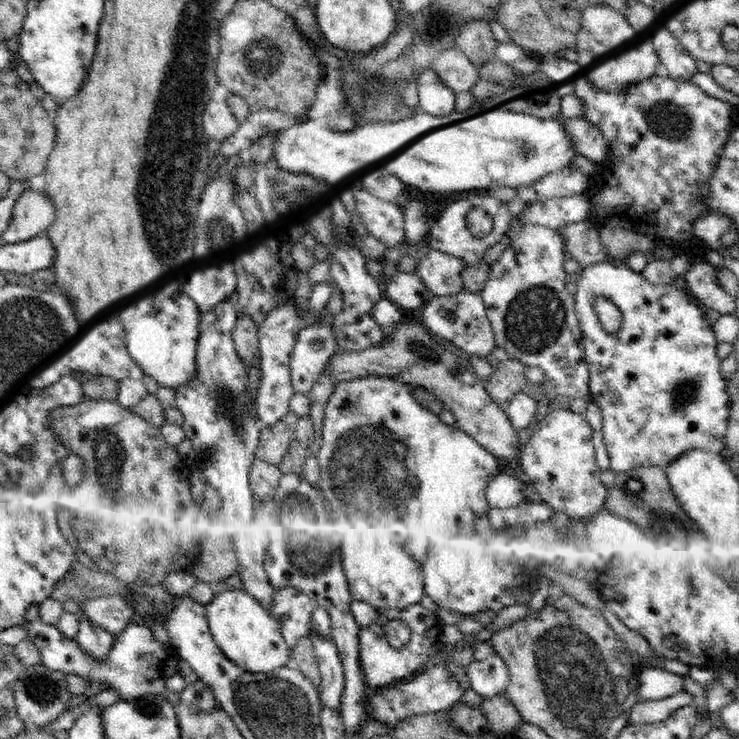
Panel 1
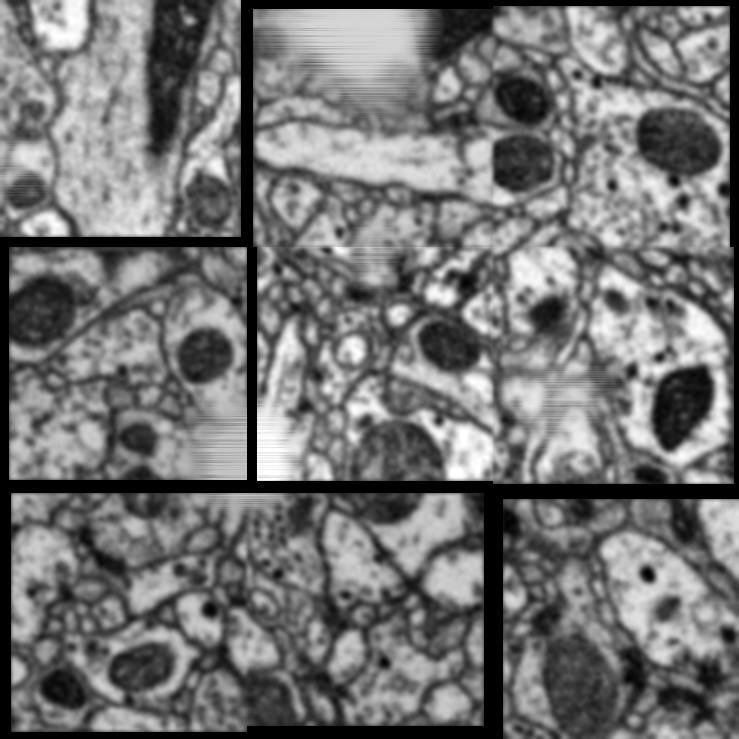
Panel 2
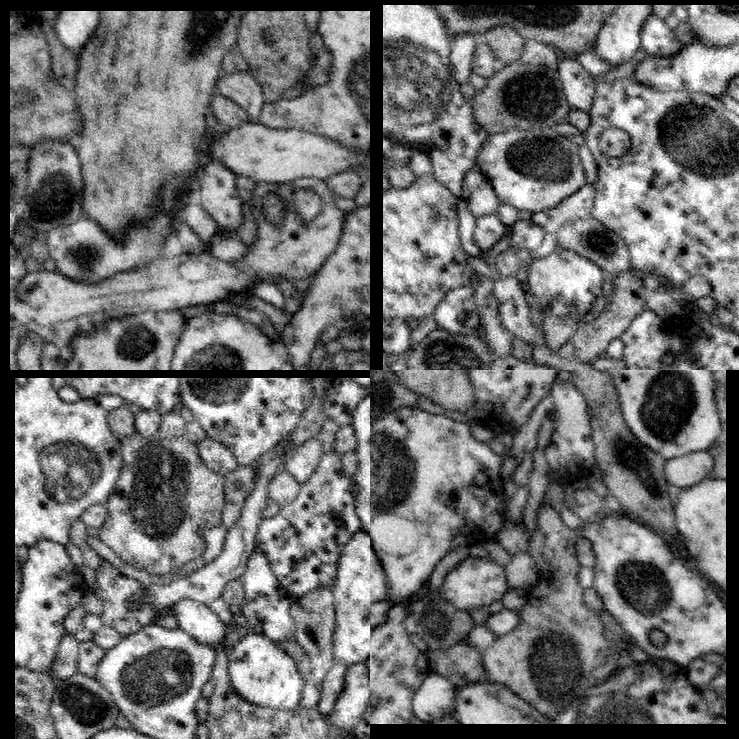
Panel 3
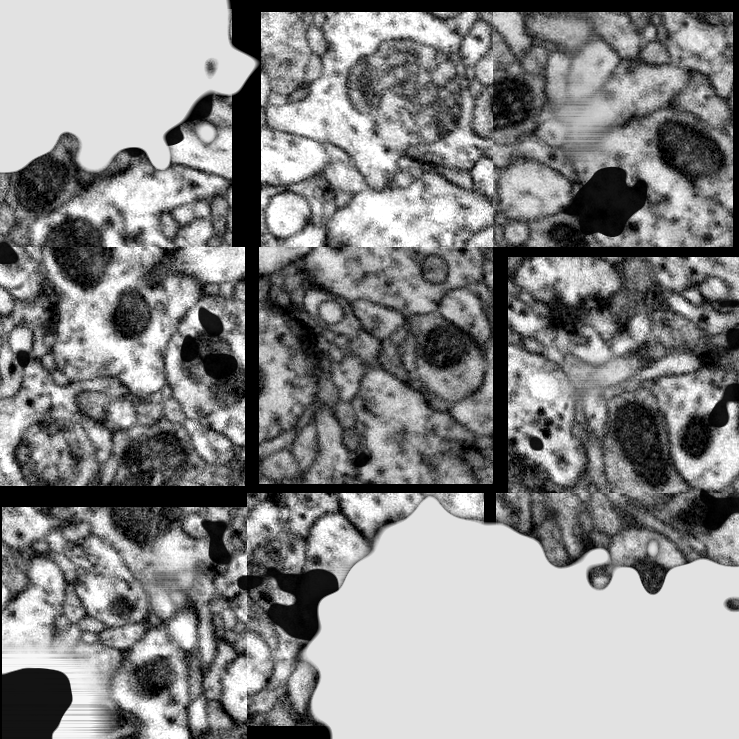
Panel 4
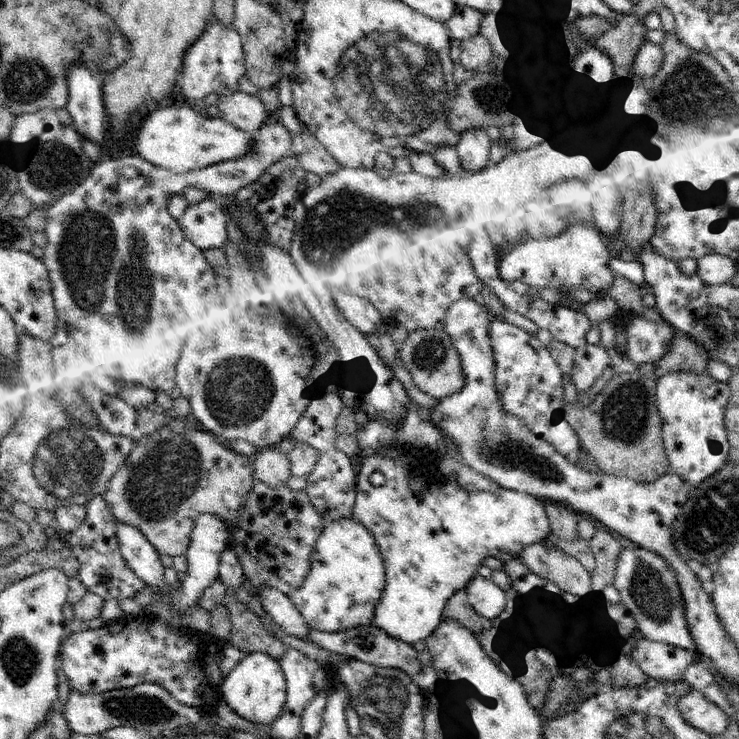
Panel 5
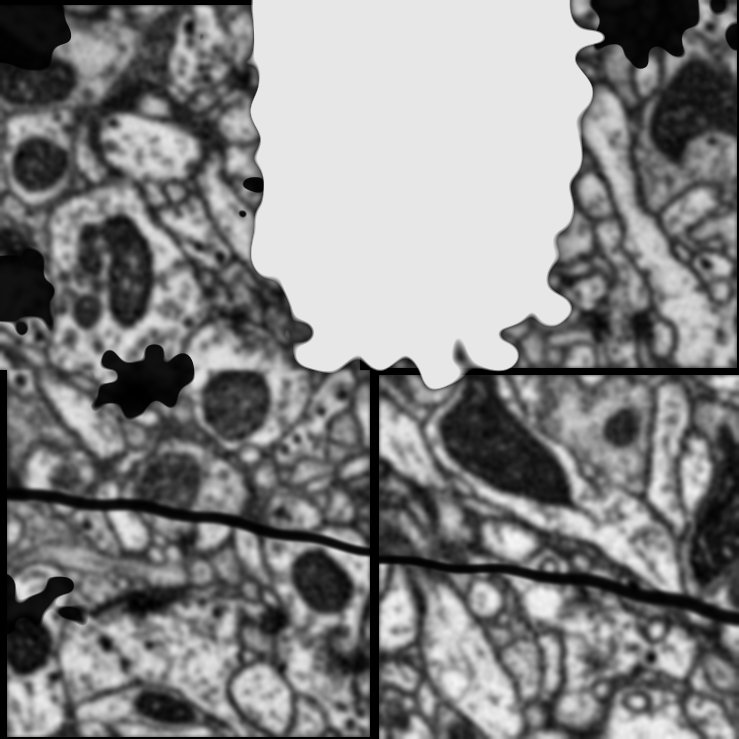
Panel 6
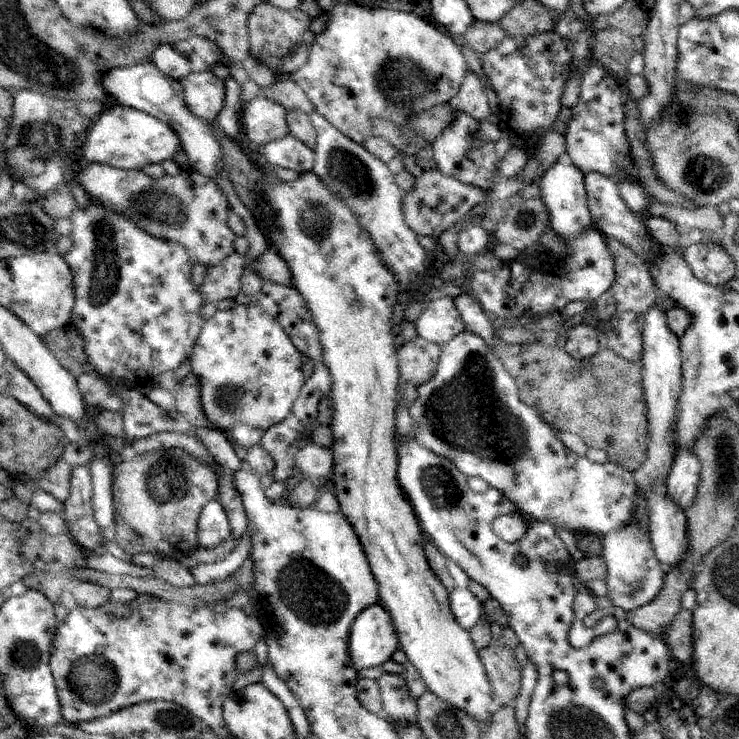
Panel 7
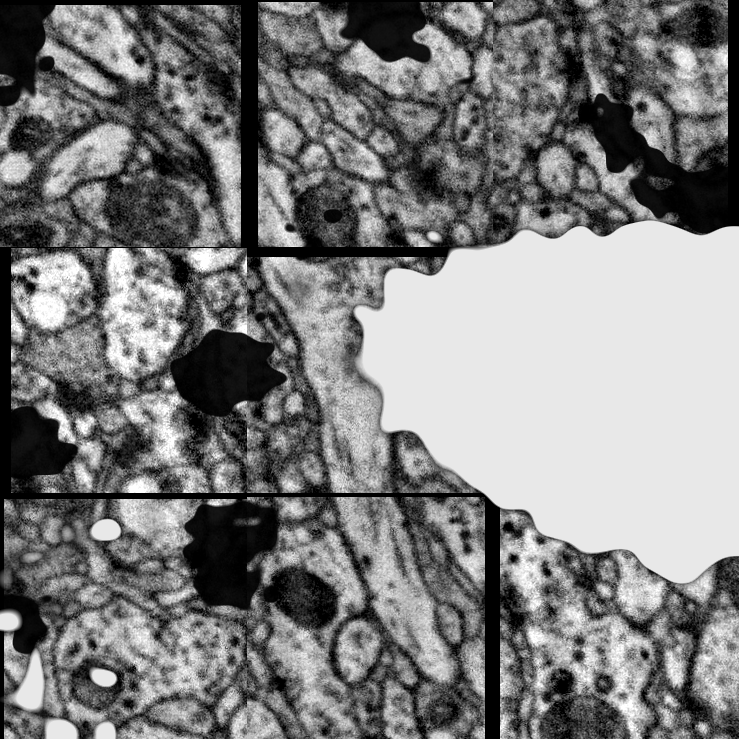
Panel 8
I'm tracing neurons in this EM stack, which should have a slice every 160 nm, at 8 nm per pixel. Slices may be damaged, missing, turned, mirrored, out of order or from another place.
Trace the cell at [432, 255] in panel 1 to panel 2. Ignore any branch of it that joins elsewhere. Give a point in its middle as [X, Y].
[662, 183]

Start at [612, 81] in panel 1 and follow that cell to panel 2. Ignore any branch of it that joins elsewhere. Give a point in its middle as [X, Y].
[596, 39]

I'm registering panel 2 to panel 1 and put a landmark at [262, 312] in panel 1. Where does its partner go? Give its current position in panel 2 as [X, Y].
[292, 320]

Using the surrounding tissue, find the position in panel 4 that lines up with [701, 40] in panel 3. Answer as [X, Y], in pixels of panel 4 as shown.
[682, 48]

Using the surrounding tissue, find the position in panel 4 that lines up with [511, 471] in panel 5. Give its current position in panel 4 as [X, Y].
[520, 484]

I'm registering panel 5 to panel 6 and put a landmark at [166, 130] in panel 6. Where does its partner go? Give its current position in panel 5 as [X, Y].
[171, 124]

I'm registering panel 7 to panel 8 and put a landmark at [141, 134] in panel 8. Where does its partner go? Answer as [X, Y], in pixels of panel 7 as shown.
[147, 129]

